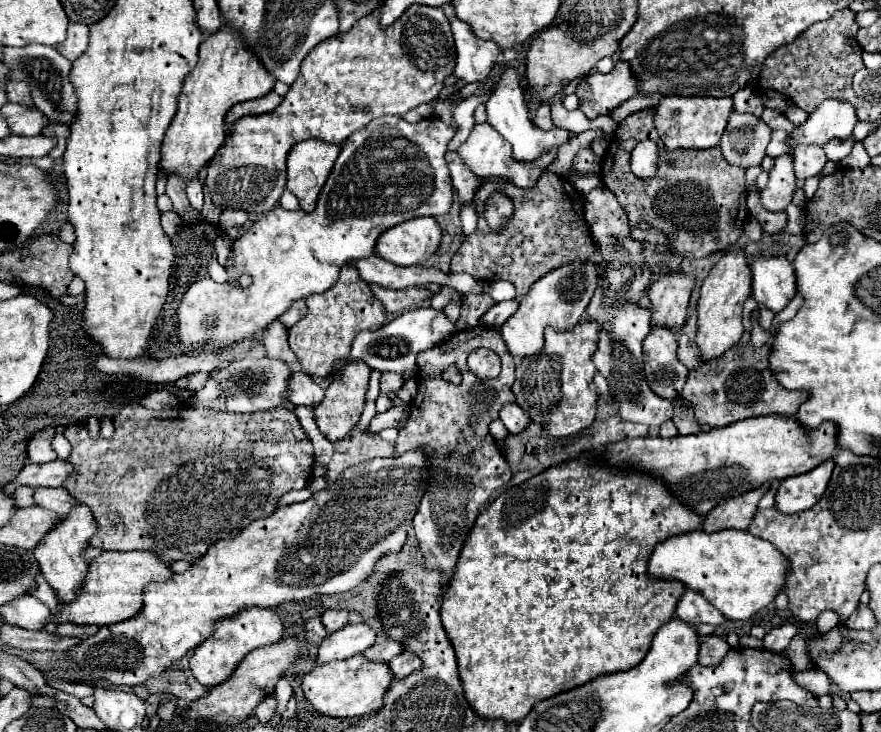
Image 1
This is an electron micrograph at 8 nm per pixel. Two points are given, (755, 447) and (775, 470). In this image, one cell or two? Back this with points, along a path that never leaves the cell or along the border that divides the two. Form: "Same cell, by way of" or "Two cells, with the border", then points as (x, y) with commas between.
Same cell, by way of (762, 460)

